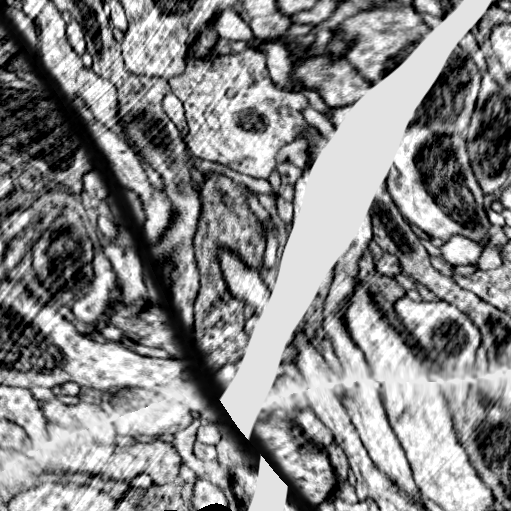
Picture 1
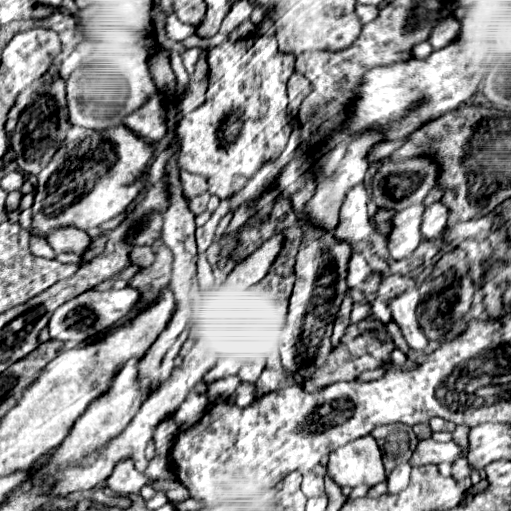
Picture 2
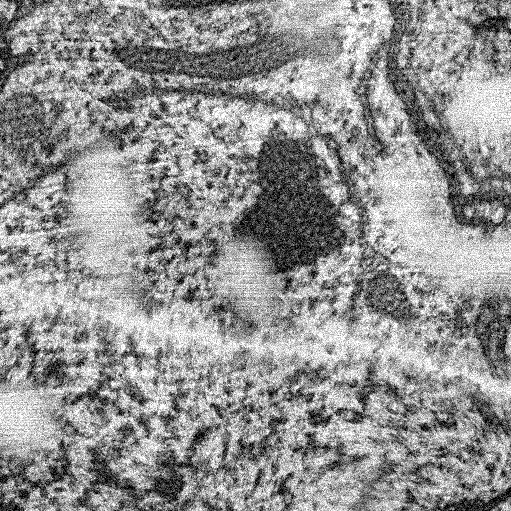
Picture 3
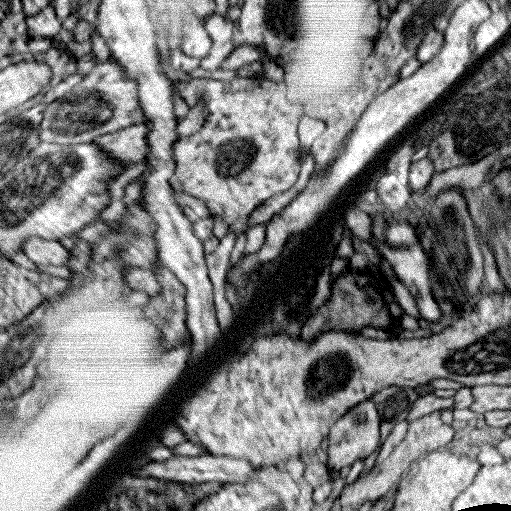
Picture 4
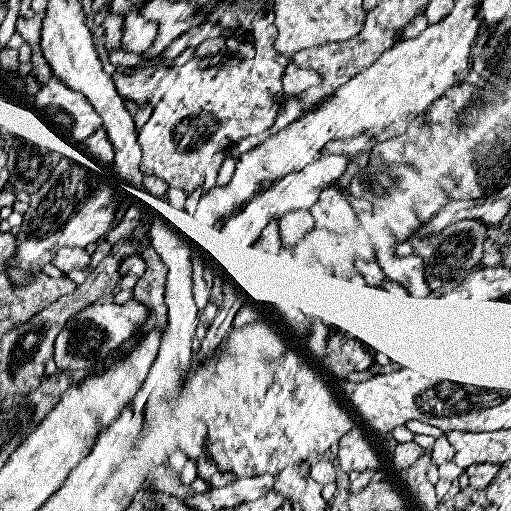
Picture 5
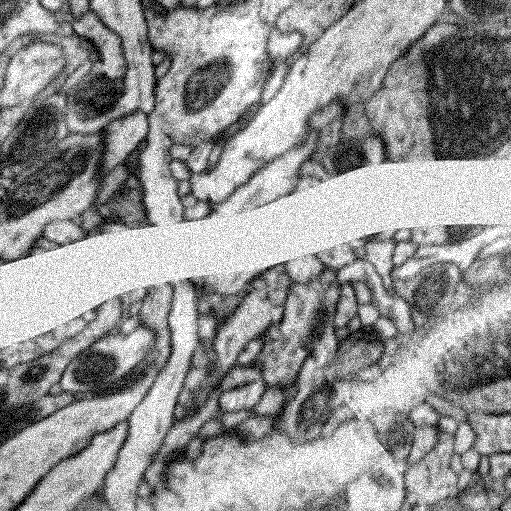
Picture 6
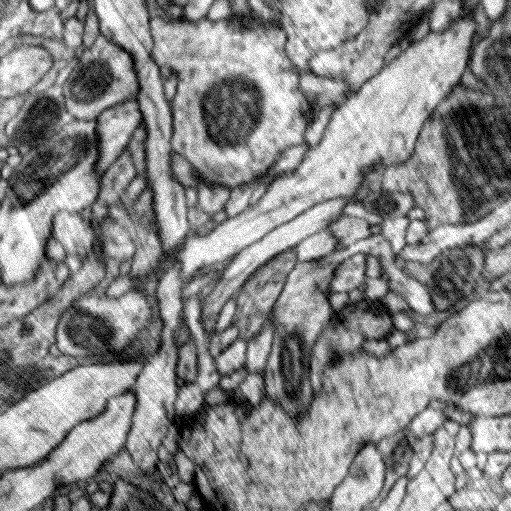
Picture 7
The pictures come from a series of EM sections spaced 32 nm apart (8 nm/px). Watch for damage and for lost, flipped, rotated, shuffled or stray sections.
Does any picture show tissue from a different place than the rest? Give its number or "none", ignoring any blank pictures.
3

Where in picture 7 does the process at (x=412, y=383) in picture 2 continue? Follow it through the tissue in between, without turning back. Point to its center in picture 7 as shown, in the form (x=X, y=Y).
(x=506, y=355)

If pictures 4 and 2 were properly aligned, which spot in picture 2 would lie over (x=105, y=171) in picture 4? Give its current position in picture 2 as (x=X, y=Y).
(x=135, y=159)

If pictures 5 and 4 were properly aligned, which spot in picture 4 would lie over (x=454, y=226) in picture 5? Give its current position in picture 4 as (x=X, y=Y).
(x=442, y=197)

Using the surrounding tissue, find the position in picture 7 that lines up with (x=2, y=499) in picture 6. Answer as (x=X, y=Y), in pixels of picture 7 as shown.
(x=30, y=446)

